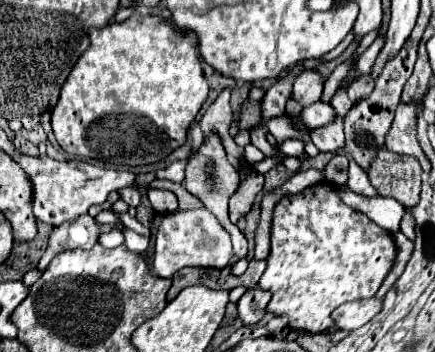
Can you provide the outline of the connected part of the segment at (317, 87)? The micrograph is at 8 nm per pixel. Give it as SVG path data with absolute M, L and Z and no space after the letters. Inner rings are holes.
M303 72L297 76L295 84L293 84L293 98L301 104L301 106L311 106L315 102L319 102L321 94L323 94L323 76L319 72Z

